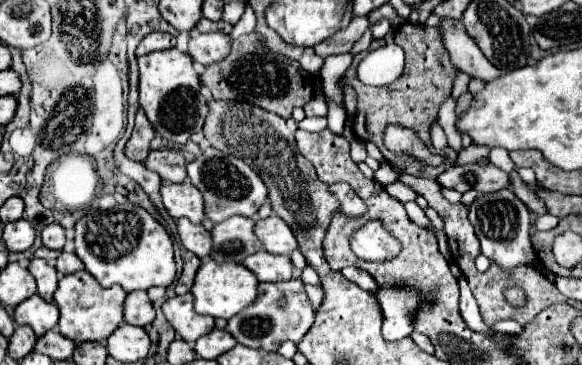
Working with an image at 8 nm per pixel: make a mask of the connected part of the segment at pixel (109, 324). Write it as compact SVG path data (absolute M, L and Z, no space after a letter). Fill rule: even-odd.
M87 271L63 275L59 279L59 287L55 291L55 303L61 311L61 319L57 325L61 335L65 335L67 339L71 339L75 343L109 339L109 335L123 323L125 297L127 297L127 293L119 285L105 289Z

